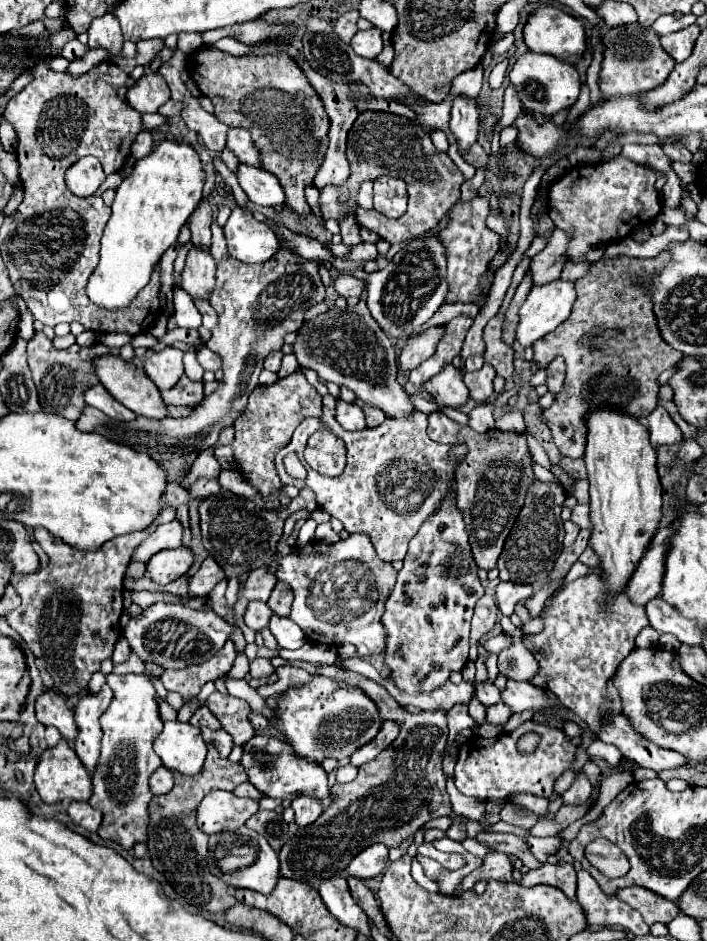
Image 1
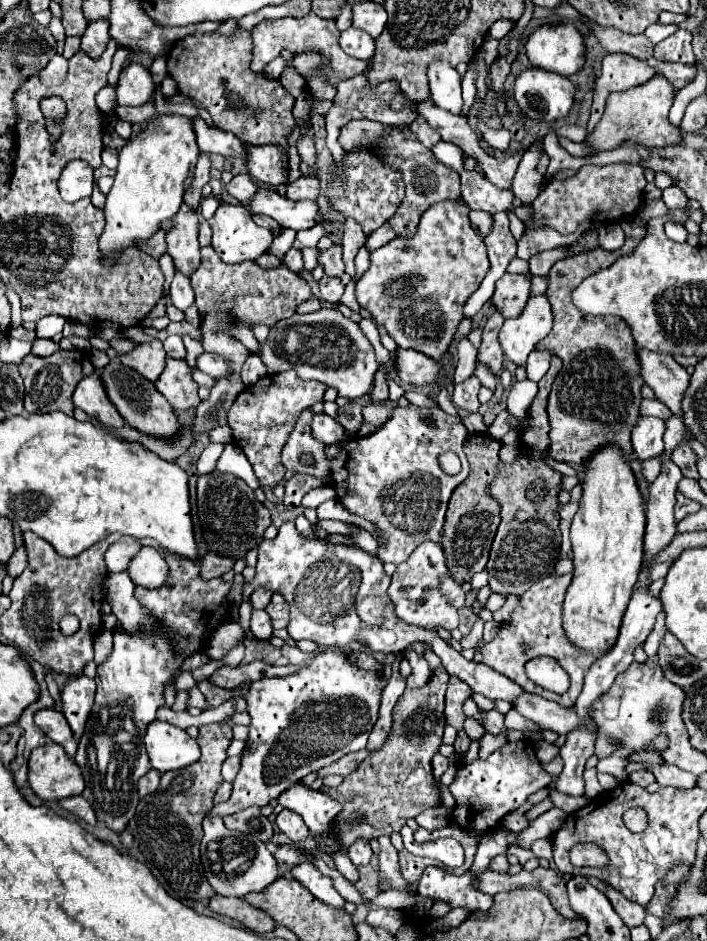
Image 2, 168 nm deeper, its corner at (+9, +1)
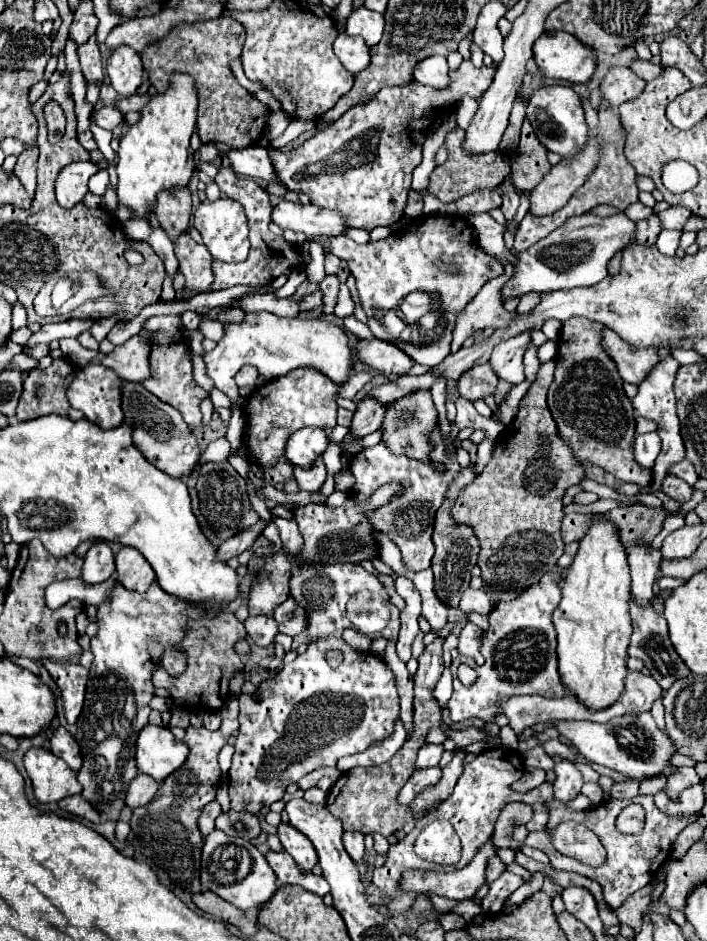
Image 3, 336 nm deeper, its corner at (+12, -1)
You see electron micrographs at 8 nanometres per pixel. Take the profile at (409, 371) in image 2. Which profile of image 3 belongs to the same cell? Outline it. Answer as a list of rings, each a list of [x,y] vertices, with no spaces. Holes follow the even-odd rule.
[[[377,338],[371,342],[359,340],[357,356],[361,358],[363,364],[367,364],[387,376],[403,376],[415,366],[415,362],[403,350],[399,350],[395,344],[383,342]]]

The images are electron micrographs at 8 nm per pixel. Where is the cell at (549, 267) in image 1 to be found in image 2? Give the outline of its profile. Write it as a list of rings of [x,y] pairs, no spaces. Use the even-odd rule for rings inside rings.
[[[506,272],[494,288],[490,302],[504,318],[516,318],[524,310],[530,294],[530,278]]]

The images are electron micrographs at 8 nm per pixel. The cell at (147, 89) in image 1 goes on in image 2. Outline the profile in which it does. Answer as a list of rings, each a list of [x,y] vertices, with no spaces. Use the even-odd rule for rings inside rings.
[[[130,62],[120,72],[116,102],[122,106],[142,106],[154,92],[150,70],[138,62]]]

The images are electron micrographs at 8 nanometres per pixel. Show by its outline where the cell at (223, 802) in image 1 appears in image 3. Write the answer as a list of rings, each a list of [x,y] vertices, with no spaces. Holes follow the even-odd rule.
[[[335,636],[313,640],[309,648],[291,664],[285,664],[273,678],[263,680],[255,694],[241,694],[237,700],[241,706],[241,726],[229,770],[229,798],[231,810],[247,810],[251,814],[257,814],[261,808],[283,800],[287,786],[299,782],[315,768],[335,766],[339,758],[363,752],[371,742],[393,732],[393,722],[399,718],[399,696],[387,664],[371,652],[355,652],[345,644],[343,638]],[[329,650],[339,650],[343,654],[343,662],[337,668],[333,668],[325,658]]]

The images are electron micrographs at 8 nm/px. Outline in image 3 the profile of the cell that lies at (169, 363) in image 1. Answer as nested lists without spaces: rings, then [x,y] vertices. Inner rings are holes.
[[[133,336],[129,338],[125,344],[117,346],[111,354],[107,354],[103,358],[103,364],[113,368],[115,374],[119,374],[119,378],[123,380],[131,380],[131,382],[143,382],[147,380],[147,376],[151,376],[151,368],[149,368],[149,340],[141,338],[141,336]]]

